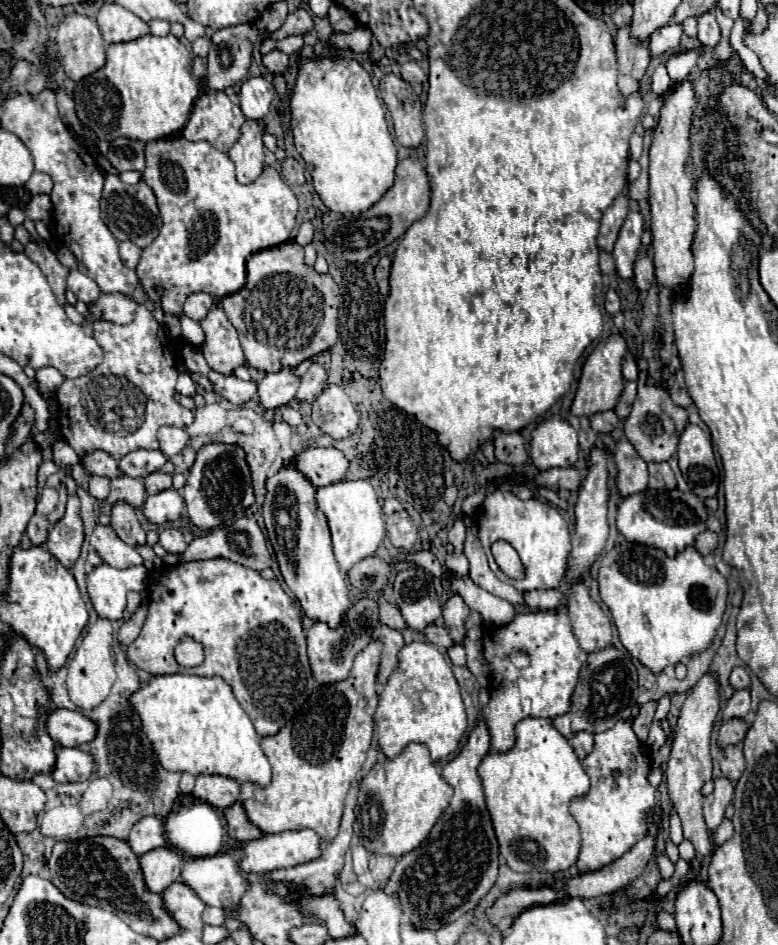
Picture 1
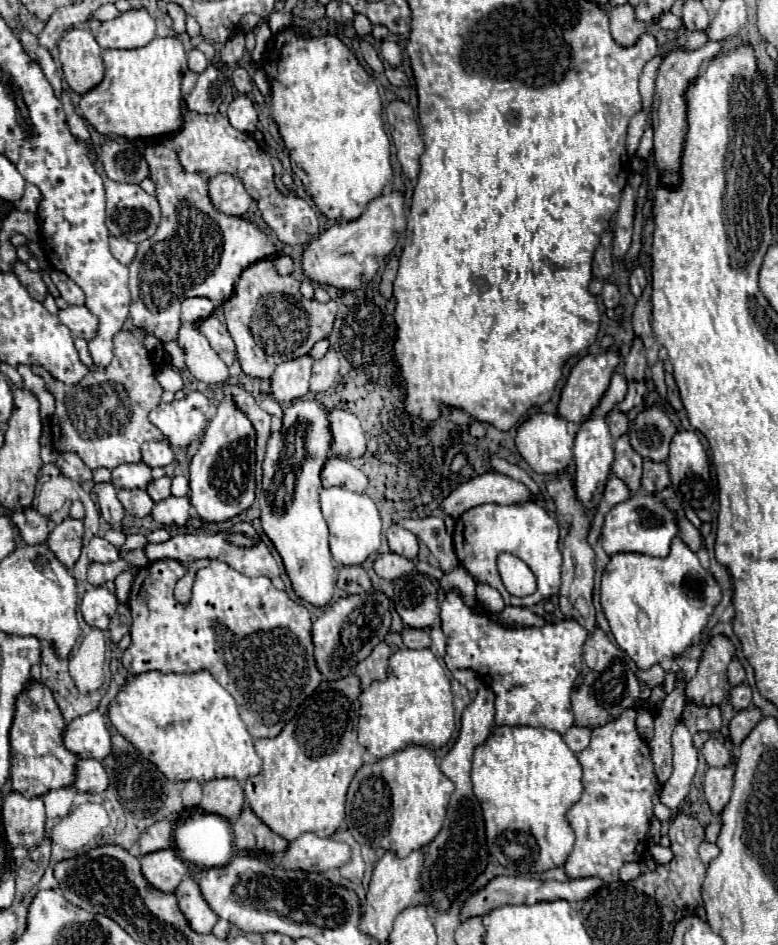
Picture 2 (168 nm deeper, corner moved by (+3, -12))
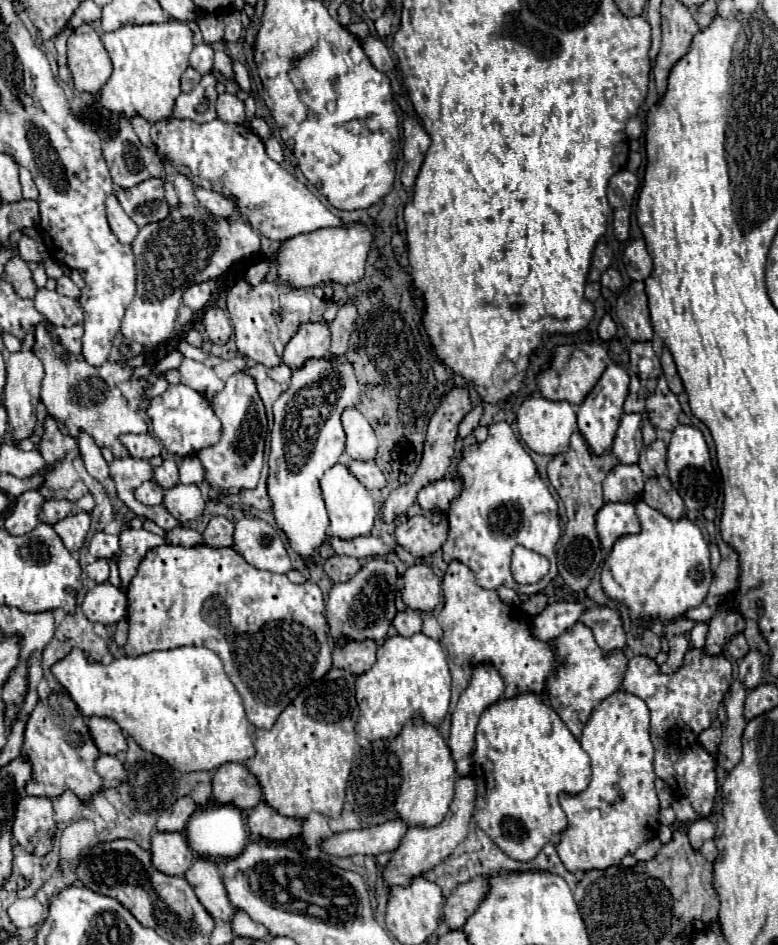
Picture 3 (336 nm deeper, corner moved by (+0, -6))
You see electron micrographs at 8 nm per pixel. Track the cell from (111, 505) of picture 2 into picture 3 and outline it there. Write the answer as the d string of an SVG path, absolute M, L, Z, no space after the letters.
M80 430L80 434L78 434L78 448L80 448L80 456L86 464L88 474L94 476L96 480L104 482L110 476L108 462L102 458L102 452L96 446L96 442L92 440L92 436L88 436L84 430Z

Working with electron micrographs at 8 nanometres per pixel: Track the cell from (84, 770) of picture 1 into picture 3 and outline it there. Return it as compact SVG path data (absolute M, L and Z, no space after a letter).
M100 756L96 762L96 772L104 778L104 788L116 788L126 778L124 764L116 756Z

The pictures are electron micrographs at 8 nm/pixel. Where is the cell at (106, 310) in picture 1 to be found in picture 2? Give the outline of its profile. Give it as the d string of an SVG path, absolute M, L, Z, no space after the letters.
M69 306L67 310L61 310L57 316L71 330L75 338L91 340L93 336L97 336L97 316L93 316L89 308Z

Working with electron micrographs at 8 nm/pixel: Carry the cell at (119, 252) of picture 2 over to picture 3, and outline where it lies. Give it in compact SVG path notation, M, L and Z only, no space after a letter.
M110 194L106 198L106 214L108 214L110 228L118 236L118 240L122 244L132 244L132 240L138 234L138 226L132 222L132 218L128 218L128 214L122 210L122 206L114 194Z

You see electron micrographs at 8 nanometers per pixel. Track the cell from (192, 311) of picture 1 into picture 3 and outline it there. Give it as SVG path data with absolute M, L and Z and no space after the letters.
M200 282L200 284L196 284L196 286L190 286L190 288L184 292L182 302L184 302L186 306L190 306L192 310L202 310L202 308L208 304L211 296L212 290L208 282Z

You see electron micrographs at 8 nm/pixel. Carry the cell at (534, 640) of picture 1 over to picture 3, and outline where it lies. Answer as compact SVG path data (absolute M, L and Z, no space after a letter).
M450 562L444 574L444 608L438 614L442 626L442 646L448 650L456 666L468 668L476 664L494 664L506 682L504 698L512 698L520 692L546 692L546 678L556 668L554 652L548 642L532 636L526 618L512 606L498 598L496 590L476 586L476 578L462 562Z

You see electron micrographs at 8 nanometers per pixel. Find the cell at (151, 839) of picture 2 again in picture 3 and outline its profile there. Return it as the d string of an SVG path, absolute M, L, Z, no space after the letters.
M192 796L178 798L158 820L156 828L160 832L182 832L186 828L188 818L198 810L198 804L194 802Z

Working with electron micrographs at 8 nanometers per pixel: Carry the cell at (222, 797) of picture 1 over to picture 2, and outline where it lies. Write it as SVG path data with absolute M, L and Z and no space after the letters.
M219 778L203 784L203 800L199 802L201 810L225 816L229 822L233 822L241 814L243 804L245 804L243 788L237 780Z

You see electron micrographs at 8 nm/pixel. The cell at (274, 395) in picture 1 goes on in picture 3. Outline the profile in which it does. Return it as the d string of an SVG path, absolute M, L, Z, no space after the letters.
M306 322L284 348L284 362L300 368L308 358L324 358L330 346L330 322Z

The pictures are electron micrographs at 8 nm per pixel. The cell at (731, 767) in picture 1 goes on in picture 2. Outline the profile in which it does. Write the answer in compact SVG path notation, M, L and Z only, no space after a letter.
M713 738L705 742L701 752L703 752L707 764L715 766L715 768L725 768L725 766L731 766L731 762L733 762L733 754L723 746L723 742L713 740Z

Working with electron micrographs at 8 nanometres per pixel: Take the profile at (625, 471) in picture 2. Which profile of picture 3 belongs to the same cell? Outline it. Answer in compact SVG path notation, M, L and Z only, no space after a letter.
M624 414L620 426L616 430L616 438L612 444L612 452L622 464L638 462L638 454L642 446L642 414Z

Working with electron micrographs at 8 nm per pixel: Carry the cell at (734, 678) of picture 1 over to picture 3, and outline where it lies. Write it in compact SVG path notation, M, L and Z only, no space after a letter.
M736 634L736 638L730 638L728 644L726 644L726 652L728 652L728 656L734 658L734 660L744 658L744 656L748 654L748 650L750 650L750 648L748 648L748 642L746 642L744 634Z

